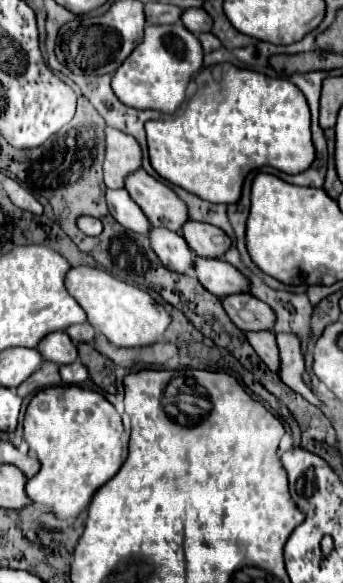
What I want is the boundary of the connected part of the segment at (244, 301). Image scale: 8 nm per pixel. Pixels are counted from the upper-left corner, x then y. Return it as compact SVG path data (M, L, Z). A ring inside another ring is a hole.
M234 294L228 298L222 298L222 306L228 312L230 320L242 332L272 330L276 324L274 310L262 300L254 298L252 294Z

